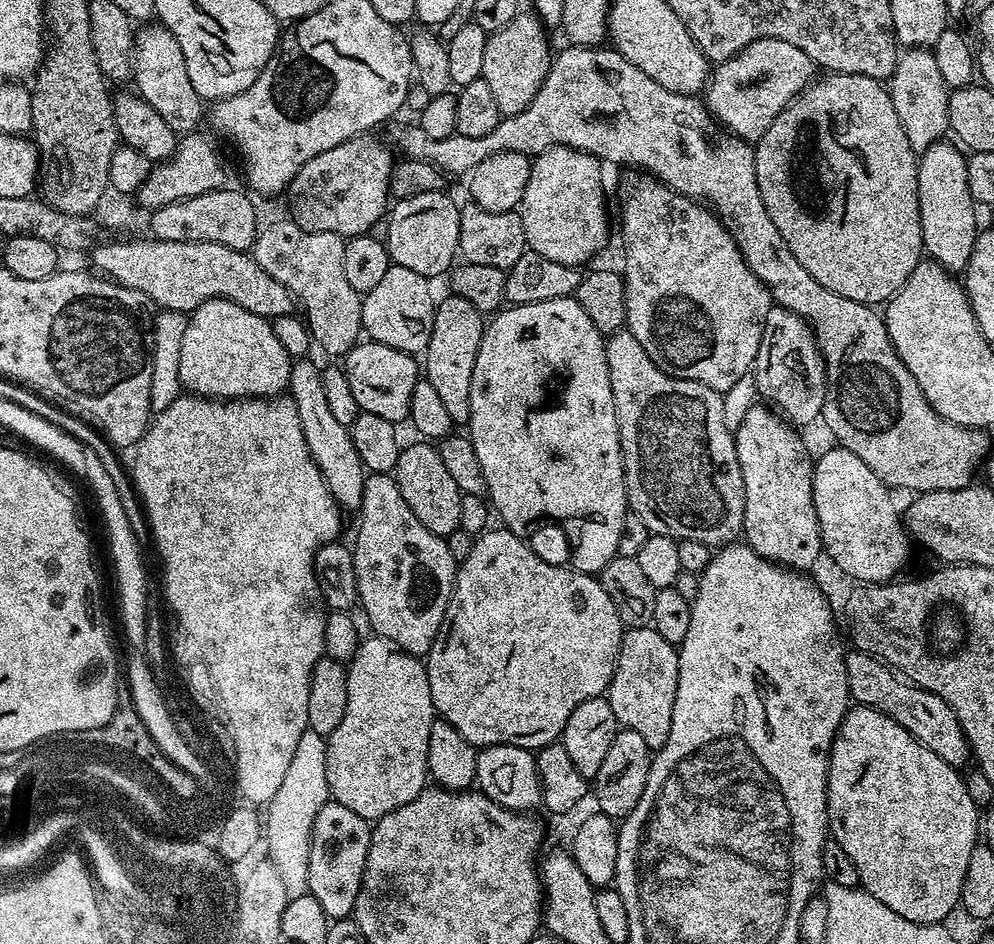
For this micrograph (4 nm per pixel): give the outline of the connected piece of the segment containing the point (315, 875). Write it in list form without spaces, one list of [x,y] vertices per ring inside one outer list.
[[[329,799],[322,810],[318,810],[310,842],[308,895],[318,898],[329,921],[342,920],[355,913],[362,874],[366,870],[366,854],[370,854],[371,837],[372,824],[338,801]]]

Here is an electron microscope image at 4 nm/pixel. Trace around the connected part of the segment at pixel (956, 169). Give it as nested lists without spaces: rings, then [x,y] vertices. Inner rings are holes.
[[[946,143],[932,144],[918,156],[918,198],[922,238],[924,251],[931,259],[938,261],[948,272],[960,274],[970,262],[970,254],[974,250],[974,242],[978,235],[978,204],[970,194],[965,153],[955,143]]]

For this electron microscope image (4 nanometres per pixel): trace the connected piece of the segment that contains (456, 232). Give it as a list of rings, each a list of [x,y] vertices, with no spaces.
[[[447,191],[414,194],[414,198],[396,200],[387,213],[388,254],[392,264],[406,266],[414,274],[435,278],[453,267],[460,251],[459,203],[448,197]]]

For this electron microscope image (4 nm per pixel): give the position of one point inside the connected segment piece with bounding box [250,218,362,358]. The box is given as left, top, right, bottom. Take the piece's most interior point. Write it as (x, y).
(309, 264)

